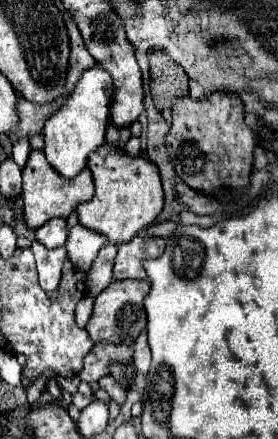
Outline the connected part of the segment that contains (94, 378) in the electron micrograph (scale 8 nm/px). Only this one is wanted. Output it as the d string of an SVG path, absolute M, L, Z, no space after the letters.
M106 342L94 344L94 348L84 358L84 368L80 372L80 378L89 384L98 382L102 376L109 373L112 364L122 364L124 378L132 380L132 376L136 374L132 346L128 346L128 344L116 346L116 344L106 344Z

